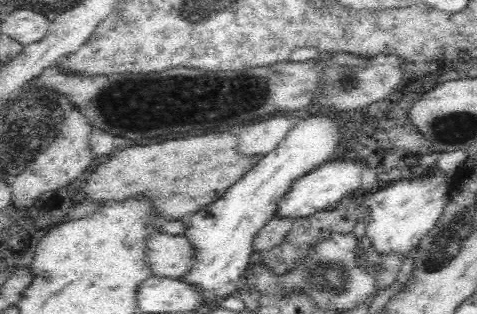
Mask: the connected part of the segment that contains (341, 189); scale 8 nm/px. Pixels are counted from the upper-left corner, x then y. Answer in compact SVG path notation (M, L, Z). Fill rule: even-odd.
M327 161L317 166L307 174L293 178L287 186L286 192L274 203L274 217L276 219L297 219L309 217L319 210L327 210L349 192L355 192L361 187L360 165L348 161Z

